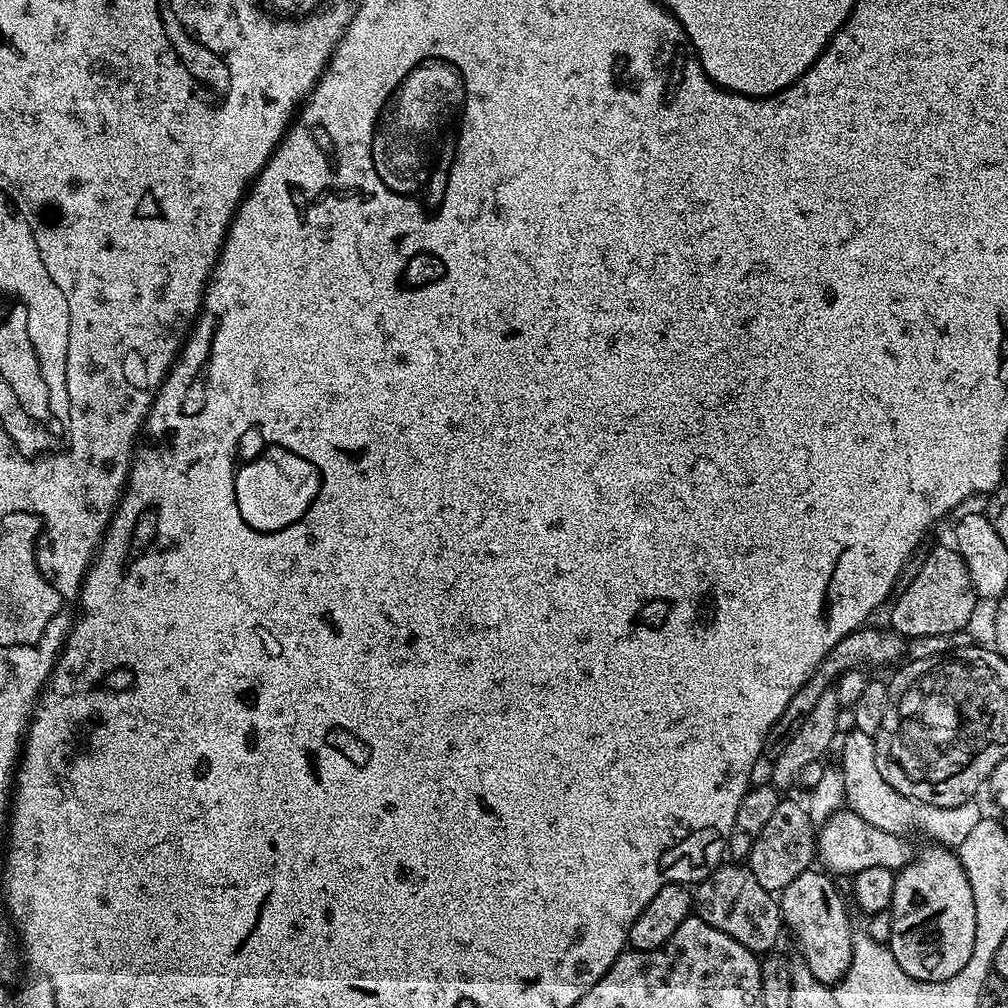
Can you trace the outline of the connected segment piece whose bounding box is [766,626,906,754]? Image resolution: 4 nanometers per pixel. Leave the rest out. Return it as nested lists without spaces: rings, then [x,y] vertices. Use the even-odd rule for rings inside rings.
[[[872,627],[857,628],[855,632],[842,638],[842,642],[838,642],[834,646],[834,650],[830,650],[830,654],[826,654],[826,658],[822,658],[822,662],[816,667],[814,674],[810,674],[810,678],[806,678],[806,682],[800,687],[798,694],[794,694],[794,698],[790,698],[786,710],[782,710],[782,718],[778,718],[778,722],[774,722],[766,745],[769,753],[775,754],[782,751],[784,744],[790,742],[790,738],[794,738],[794,730],[798,730],[798,726],[802,722],[806,722],[806,718],[810,714],[810,710],[814,710],[818,698],[822,698],[822,694],[828,692],[842,674],[855,668],[867,669],[868,664],[897,663],[896,665],[899,665],[905,659],[905,637],[895,630],[879,632],[878,629]]]

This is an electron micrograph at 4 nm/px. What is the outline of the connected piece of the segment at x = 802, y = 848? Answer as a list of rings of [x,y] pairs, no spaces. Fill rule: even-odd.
[[[781,799],[780,805],[770,817],[770,822],[766,822],[753,843],[746,866],[767,892],[779,894],[794,878],[813,867],[814,857],[817,855],[816,838],[817,833],[811,818],[808,817],[807,807],[801,801],[799,804],[796,800]]]

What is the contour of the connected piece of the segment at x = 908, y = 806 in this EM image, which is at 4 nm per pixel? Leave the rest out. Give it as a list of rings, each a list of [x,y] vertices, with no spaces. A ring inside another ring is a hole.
[[[855,728],[849,731],[840,742],[842,754],[838,766],[843,774],[845,805],[860,818],[886,833],[908,836],[909,833],[924,832],[935,843],[945,847],[957,848],[971,833],[973,827],[984,817],[975,799],[970,799],[956,807],[930,806],[912,801],[886,783],[877,768],[875,737],[863,734]]]

